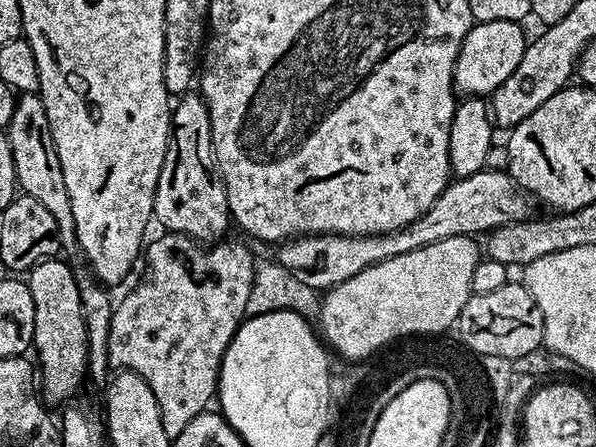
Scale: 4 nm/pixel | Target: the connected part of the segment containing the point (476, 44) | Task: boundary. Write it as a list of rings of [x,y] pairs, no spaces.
[[[485,21],[475,23],[461,45],[461,53],[455,62],[455,90],[463,97],[487,97],[496,91],[517,69],[529,42],[529,35],[523,32],[523,23],[513,21]]]

